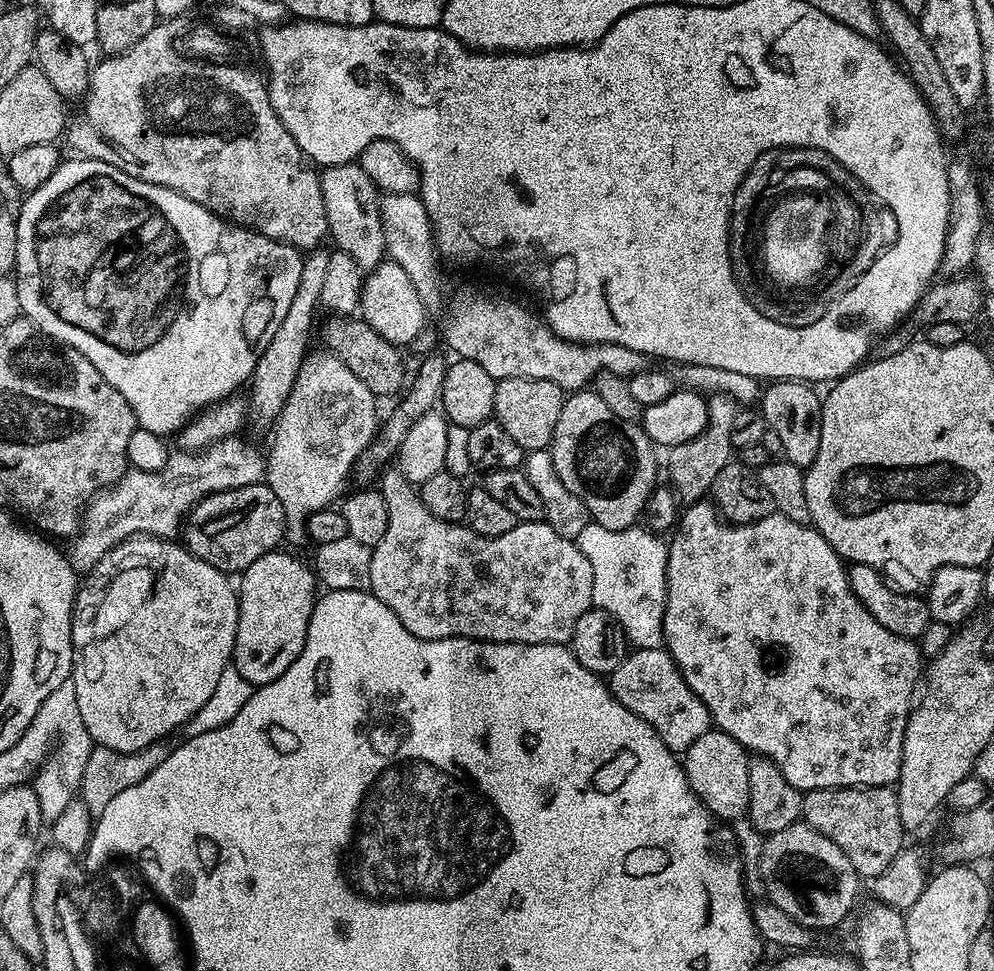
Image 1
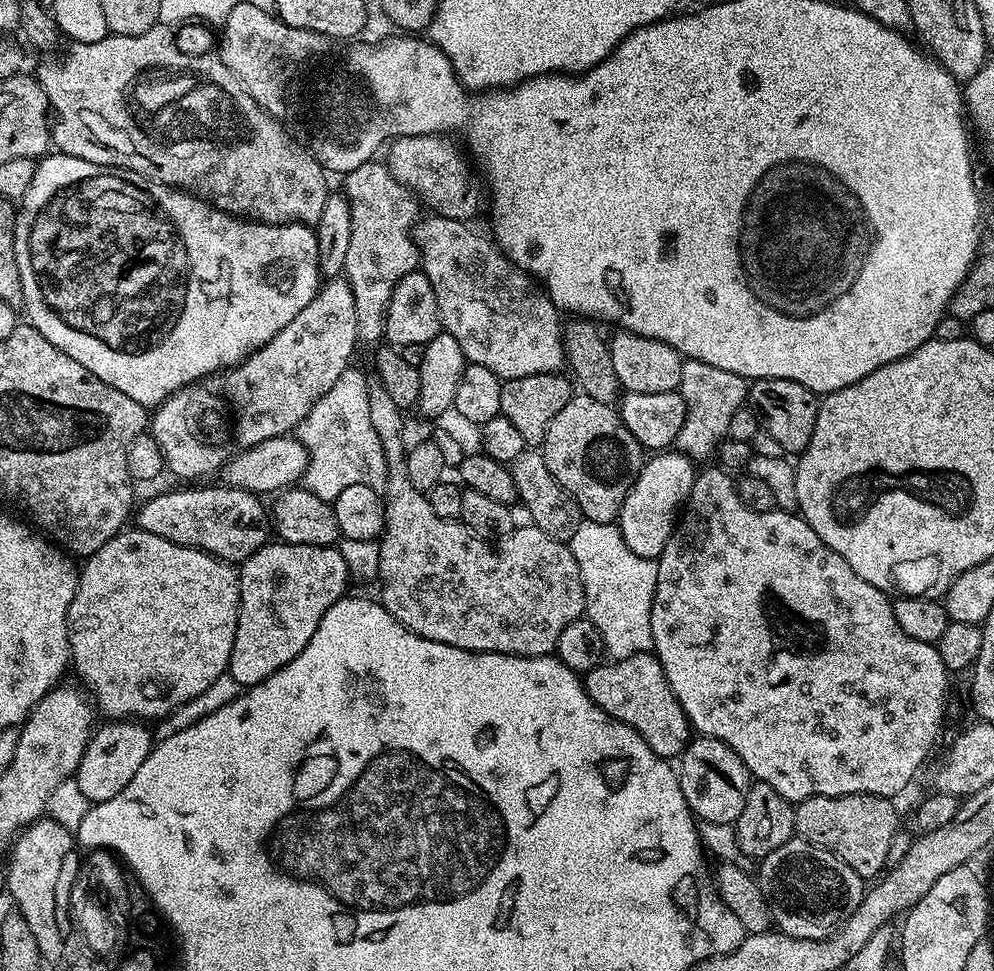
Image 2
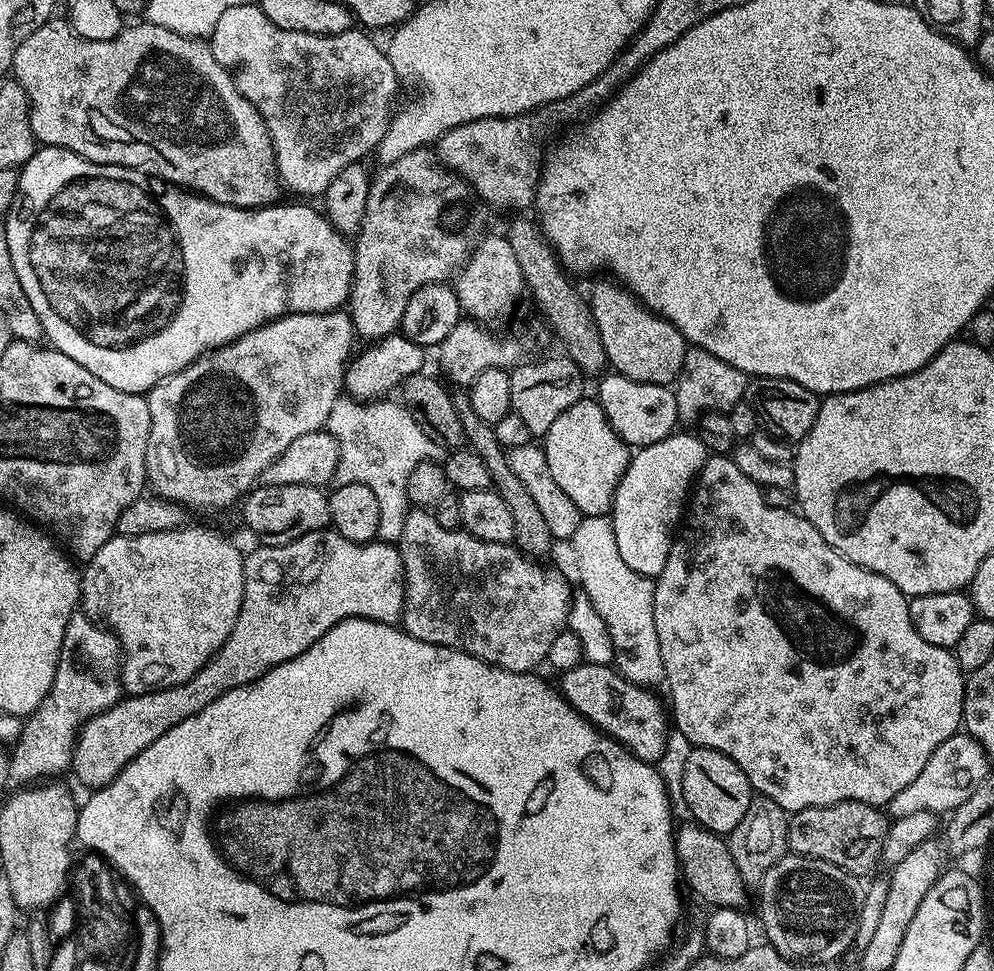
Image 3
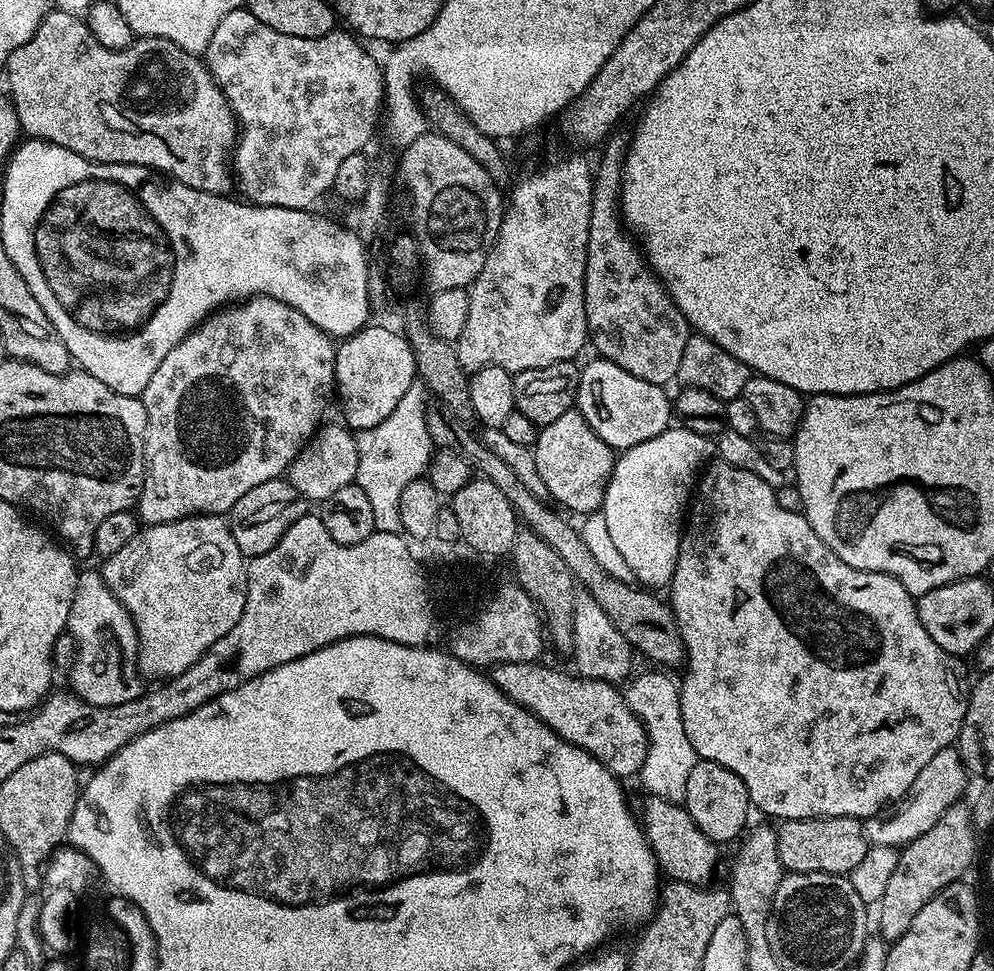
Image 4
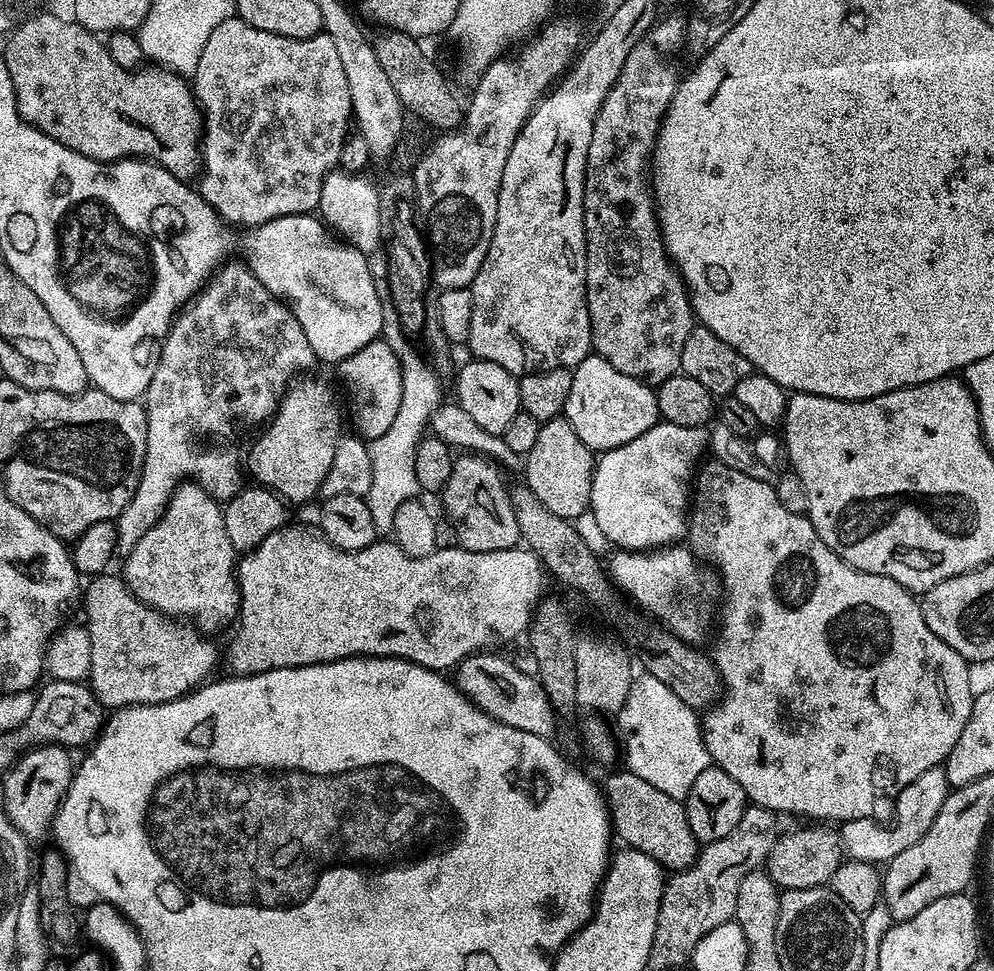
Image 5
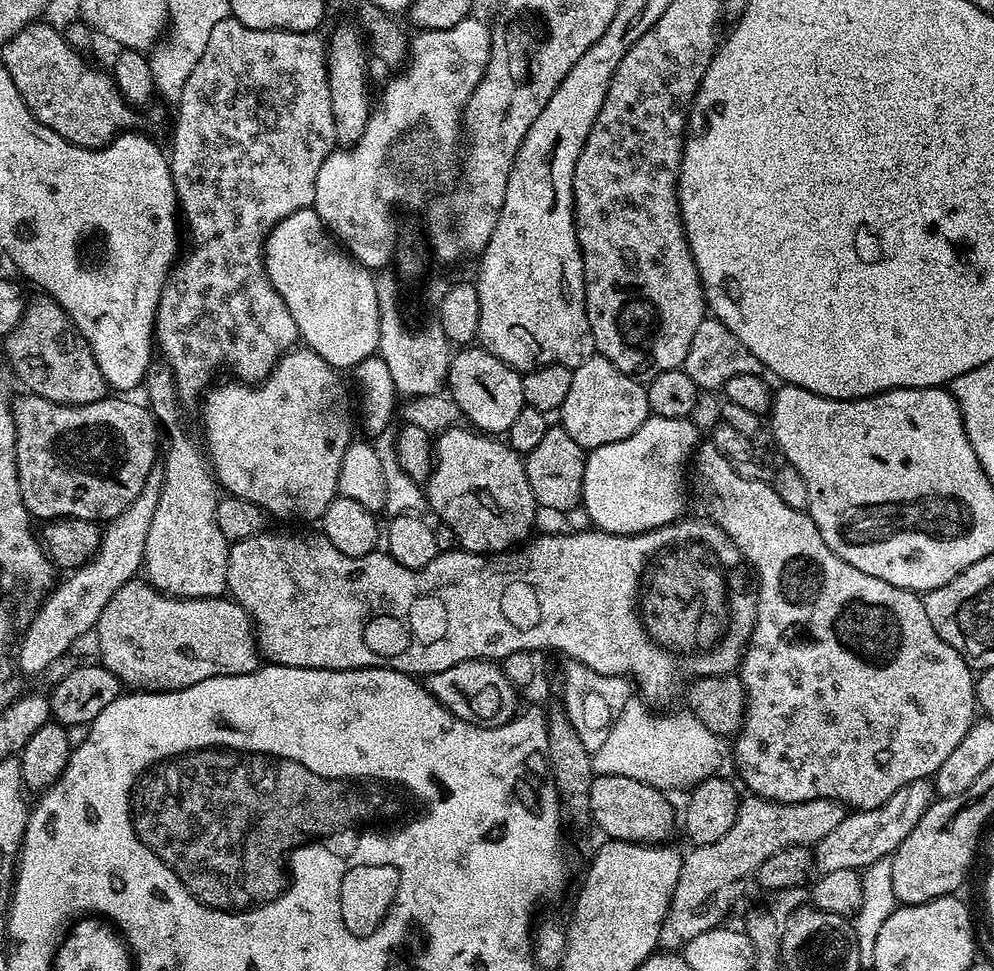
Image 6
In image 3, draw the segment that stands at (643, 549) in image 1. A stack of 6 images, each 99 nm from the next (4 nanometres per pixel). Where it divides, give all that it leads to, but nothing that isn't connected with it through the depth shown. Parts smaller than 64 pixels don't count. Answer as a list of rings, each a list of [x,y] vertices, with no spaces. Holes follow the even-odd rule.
[[[585,516],[572,535],[576,570],[590,602],[591,611],[602,618],[614,650],[614,667],[621,676],[644,687],[659,685],[664,678],[661,646],[654,627],[653,590],[655,581],[640,575],[623,562],[618,551],[612,521],[605,516]]]

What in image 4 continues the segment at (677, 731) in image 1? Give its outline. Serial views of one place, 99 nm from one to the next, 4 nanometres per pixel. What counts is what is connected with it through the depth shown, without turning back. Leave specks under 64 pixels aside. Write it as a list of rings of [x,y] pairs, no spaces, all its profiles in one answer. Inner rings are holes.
[[[510,662],[491,669],[490,679],[502,694],[537,716],[563,740],[598,758],[613,776],[639,777],[646,762],[648,736],[642,720],[627,705],[625,693],[615,683],[571,674],[547,668],[544,662]]]

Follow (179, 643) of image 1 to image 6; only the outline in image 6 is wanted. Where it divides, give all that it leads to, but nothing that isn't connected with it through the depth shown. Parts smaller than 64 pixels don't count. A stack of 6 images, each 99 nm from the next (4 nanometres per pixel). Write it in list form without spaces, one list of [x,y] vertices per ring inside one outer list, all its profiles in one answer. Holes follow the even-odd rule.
[[[180,432],[173,434],[168,454],[162,458],[164,485],[158,510],[154,510],[154,522],[150,522],[150,534],[146,534],[142,565],[143,575],[152,587],[165,596],[186,600],[214,600],[228,592],[230,541],[218,530],[218,484],[205,453],[201,449],[200,452],[190,437]]]

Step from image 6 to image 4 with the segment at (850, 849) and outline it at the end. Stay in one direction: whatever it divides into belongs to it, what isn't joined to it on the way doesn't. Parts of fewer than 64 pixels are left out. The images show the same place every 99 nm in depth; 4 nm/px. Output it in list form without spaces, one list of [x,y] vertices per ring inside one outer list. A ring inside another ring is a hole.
[[[955,747],[938,750],[938,754],[934,754],[934,758],[926,762],[926,766],[922,766],[922,774],[914,778],[908,795],[895,805],[896,813],[893,816],[881,814],[863,821],[869,845],[881,844],[899,849],[926,834],[926,830],[930,830],[930,826],[934,826],[934,822],[938,822],[938,818],[942,818],[942,814],[946,814],[950,806],[961,803],[963,796],[960,795],[967,790],[968,780],[970,781],[970,773],[964,767],[959,751]]]

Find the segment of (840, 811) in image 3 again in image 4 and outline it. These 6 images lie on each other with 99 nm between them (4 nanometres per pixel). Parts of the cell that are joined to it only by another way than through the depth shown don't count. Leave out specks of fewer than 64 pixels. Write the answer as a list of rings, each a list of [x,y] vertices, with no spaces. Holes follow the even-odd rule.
[[[819,816],[783,821],[775,829],[777,852],[785,873],[829,872],[843,876],[851,874],[854,866],[866,858],[870,846],[864,825],[855,816]]]

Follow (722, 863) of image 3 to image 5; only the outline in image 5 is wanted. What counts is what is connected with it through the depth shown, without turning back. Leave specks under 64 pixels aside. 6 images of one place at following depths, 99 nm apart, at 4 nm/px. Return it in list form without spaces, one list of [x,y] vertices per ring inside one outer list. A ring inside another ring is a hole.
[[[629,770],[621,771],[602,784],[615,839],[619,843],[621,840],[621,845],[636,848],[654,858],[665,869],[680,871],[689,868],[696,861],[700,843],[690,830],[687,807]]]

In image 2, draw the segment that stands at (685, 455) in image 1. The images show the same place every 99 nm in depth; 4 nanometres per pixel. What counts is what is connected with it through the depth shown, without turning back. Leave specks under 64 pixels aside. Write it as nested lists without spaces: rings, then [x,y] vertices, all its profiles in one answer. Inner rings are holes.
[[[685,359],[678,391],[688,409],[686,422],[682,422],[682,430],[678,430],[675,451],[683,452],[693,462],[701,462],[711,452],[713,455],[719,449],[721,440],[727,437],[734,414],[738,414],[738,410],[745,407],[749,387],[749,381],[738,374],[730,374],[730,370],[710,366],[710,362]]]

